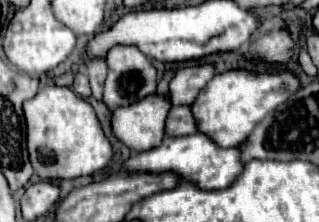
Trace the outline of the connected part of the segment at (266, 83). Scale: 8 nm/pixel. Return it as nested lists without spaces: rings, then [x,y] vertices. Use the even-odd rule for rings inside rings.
[[[246,69],[228,71],[212,77],[190,107],[198,131],[208,135],[218,147],[228,149],[242,143],[252,133],[256,123],[260,123],[260,119],[264,119],[268,111],[284,103],[284,99],[294,95],[298,87],[300,87],[298,77],[288,71],[278,73],[252,73]]]

